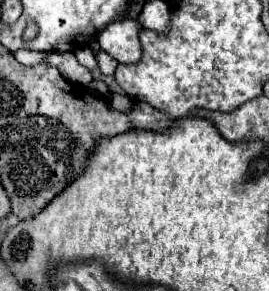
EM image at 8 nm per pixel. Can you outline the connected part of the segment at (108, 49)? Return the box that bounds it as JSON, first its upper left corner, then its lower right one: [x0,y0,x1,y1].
[98,19,142,63]

